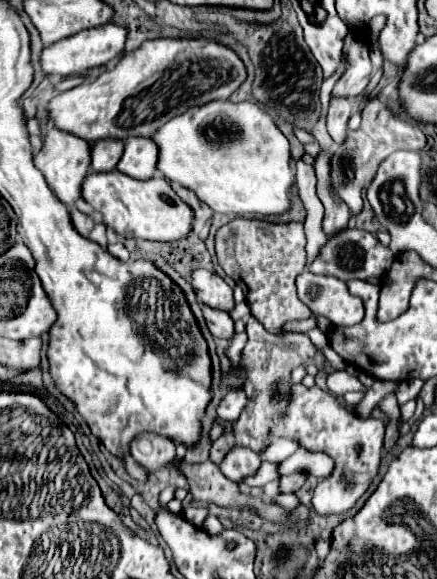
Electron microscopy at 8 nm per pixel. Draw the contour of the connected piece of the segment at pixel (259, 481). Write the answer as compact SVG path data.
M263 462L261 468L259 468L259 474L251 480L245 480L245 484L249 486L263 486L271 480L277 480L281 474L279 474L279 462Z

